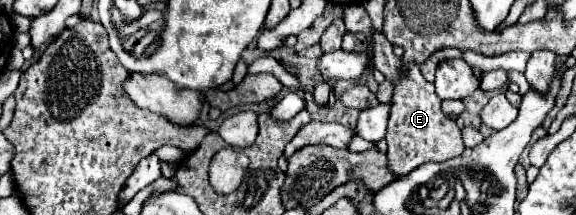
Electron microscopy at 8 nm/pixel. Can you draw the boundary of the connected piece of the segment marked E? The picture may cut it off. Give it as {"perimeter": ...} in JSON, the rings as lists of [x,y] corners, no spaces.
{"perimeter":[[[378,31],[372,35],[374,45],[374,67],[394,83],[392,93],[392,105],[390,105],[390,117],[388,117],[388,131],[386,131],[386,143],[388,143],[388,167],[394,175],[406,175],[412,169],[420,167],[428,161],[448,161],[452,157],[458,157],[464,151],[462,133],[456,125],[456,121],[450,121],[444,117],[440,103],[442,99],[434,91],[434,83],[428,83],[418,65],[406,65],[392,53],[392,43]]]}

